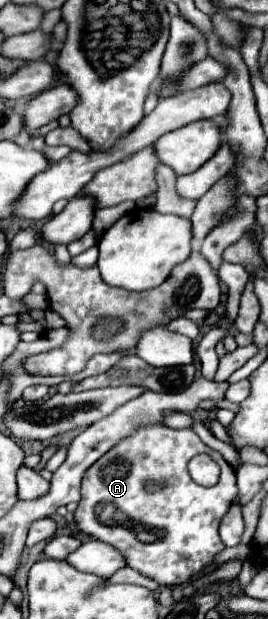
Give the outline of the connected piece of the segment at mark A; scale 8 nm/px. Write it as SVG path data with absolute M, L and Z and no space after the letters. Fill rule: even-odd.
M151 424L139 428L135 434L123 438L113 450L103 454L83 476L81 502L75 512L77 528L105 544L111 544L121 552L127 566L139 574L155 580L159 586L181 586L205 570L213 570L215 556L225 548L219 538L221 518L229 512L237 496L235 468L223 460L223 456L201 442L193 430L173 430L165 424ZM197 454L209 454L221 466L221 478L215 486L199 486L187 470L187 464ZM145 484L161 484L159 490L147 492Z

